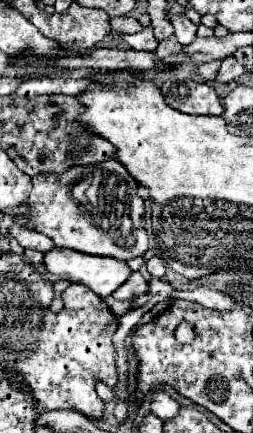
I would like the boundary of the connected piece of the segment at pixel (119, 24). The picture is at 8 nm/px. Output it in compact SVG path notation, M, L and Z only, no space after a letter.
M121 16L121 18L113 18L113 20L111 20L111 26L113 26L111 34L115 34L115 32L137 34L137 32L141 32L141 30L143 30L143 26L139 24L139 20L137 20L137 18L133 18L133 16Z

